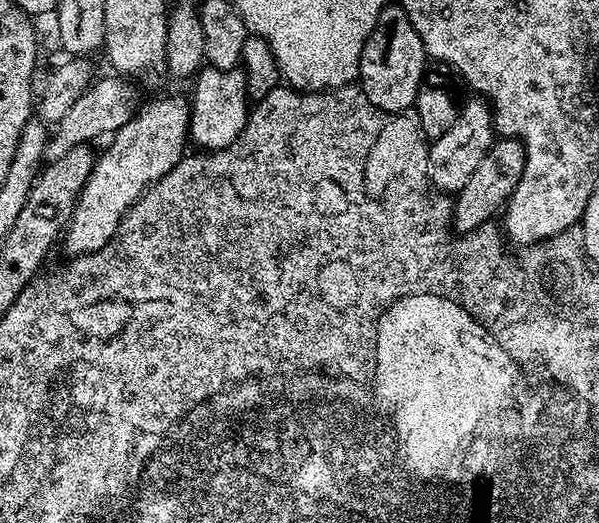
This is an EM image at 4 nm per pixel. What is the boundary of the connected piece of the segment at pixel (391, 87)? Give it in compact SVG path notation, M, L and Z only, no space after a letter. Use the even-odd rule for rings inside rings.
M380 23L363 44L359 60L358 84L364 95L387 113L403 113L415 104L419 86L424 84L423 68L429 65L429 58L423 52L421 39L414 35L399 38L399 33L391 25Z

